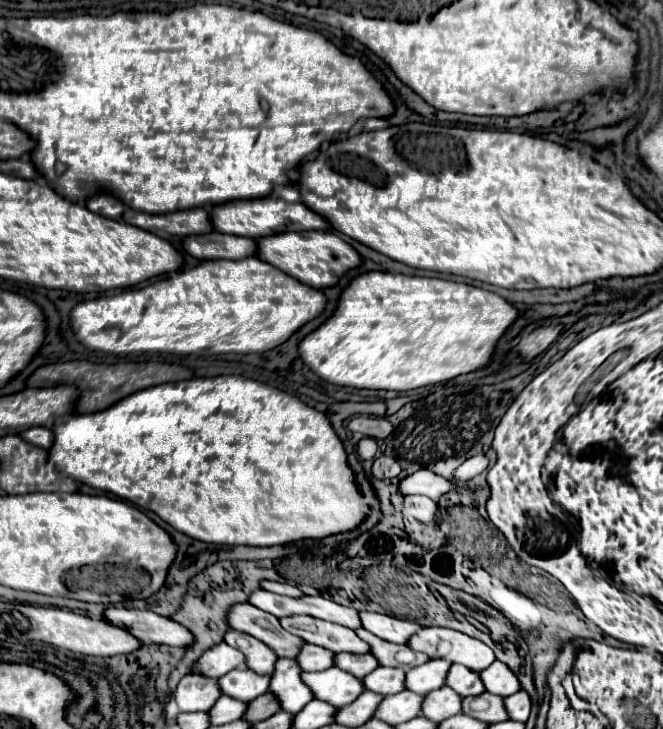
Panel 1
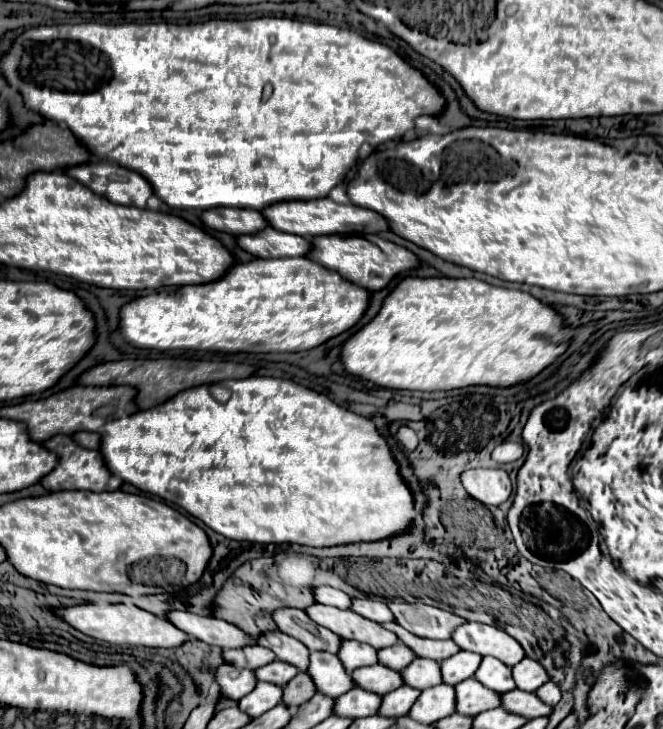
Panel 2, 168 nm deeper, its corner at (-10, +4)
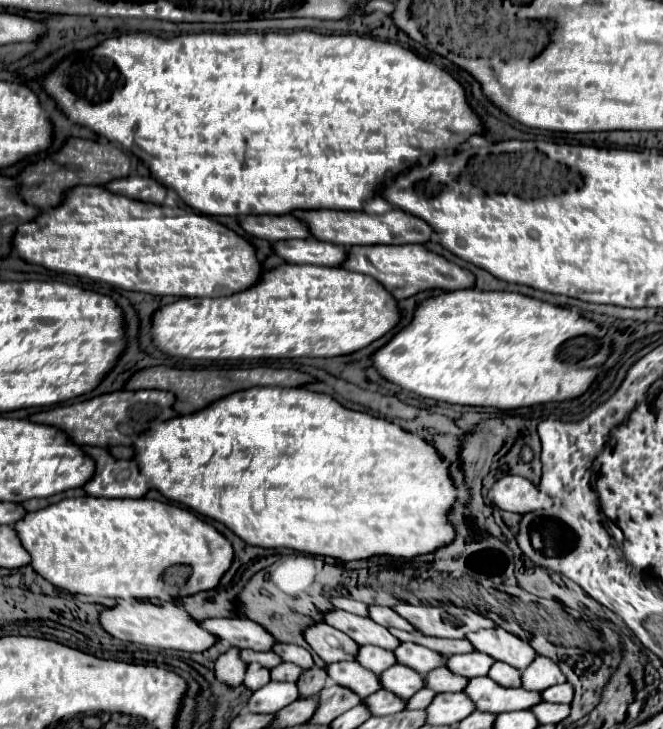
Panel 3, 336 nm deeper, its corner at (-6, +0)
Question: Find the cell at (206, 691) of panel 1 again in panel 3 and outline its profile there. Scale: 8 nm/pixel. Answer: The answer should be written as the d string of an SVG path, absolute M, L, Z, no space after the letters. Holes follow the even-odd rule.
M248 665L246 675L244 675L244 687L250 691L256 691L260 687L264 687L270 681L270 671L258 665Z

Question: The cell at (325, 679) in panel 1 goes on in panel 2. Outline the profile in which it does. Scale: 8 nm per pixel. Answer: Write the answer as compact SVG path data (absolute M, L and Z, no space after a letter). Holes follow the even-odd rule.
M370 665L370 667L360 667L354 673L354 681L358 687L366 691L374 691L378 695L386 695L398 687L402 687L402 675L386 665Z

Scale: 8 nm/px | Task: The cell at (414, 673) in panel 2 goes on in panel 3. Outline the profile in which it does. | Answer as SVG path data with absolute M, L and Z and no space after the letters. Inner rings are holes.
M436 667L434 671L426 673L424 683L434 693L442 693L442 691L462 691L462 687L466 687L468 681L462 679L460 675L454 675L446 667Z

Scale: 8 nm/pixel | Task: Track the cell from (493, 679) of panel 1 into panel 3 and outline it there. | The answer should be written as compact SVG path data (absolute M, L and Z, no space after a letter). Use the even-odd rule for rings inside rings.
M536 657L524 671L522 671L522 689L526 691L544 691L546 687L564 683L566 677L558 669L558 665L548 657Z

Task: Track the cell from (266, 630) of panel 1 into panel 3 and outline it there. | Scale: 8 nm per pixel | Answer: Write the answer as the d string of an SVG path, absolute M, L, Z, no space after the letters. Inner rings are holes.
M326 623L310 625L304 629L302 635L304 641L316 651L316 655L326 663L352 661L358 651L358 645L348 635Z

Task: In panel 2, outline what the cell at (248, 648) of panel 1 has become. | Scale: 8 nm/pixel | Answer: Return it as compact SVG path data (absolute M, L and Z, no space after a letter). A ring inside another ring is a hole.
M270 631L270 633L264 633L258 643L262 647L268 647L276 653L276 657L280 661L286 661L286 663L294 663L294 667L298 667L298 671L306 671L306 667L310 665L310 651L306 645L302 645L298 639L290 637L290 635L284 635L282 631Z

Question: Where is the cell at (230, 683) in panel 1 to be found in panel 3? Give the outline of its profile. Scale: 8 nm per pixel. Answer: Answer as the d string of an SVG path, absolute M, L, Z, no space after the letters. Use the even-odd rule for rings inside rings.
M280 663L278 667L270 669L270 679L272 681L290 681L290 683L294 683L300 677L300 673L302 673L302 669L298 665L294 665L294 663Z

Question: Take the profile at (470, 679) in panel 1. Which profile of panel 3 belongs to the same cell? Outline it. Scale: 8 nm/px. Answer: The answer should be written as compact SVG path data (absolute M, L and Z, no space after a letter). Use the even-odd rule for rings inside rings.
M496 661L490 667L488 677L492 681L496 681L498 685L502 685L502 687L520 687L520 671L506 665L506 663L500 663L500 661Z

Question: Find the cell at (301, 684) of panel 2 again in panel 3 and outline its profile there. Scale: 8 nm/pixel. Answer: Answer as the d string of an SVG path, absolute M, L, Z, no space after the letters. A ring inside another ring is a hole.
M312 667L312 669L308 669L300 675L296 685L298 685L300 697L304 697L304 699L306 697L316 697L326 687L326 671L322 671L318 667Z

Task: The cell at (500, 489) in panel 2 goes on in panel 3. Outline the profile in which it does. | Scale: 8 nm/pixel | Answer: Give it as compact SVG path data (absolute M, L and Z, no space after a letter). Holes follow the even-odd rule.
M504 475L496 479L490 495L498 509L514 513L532 511L538 507L550 507L550 503L554 503L548 495L542 495L536 485L518 475Z

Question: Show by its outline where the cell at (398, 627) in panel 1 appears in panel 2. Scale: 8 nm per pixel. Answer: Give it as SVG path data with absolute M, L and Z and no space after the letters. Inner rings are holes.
M390 601L390 611L394 613L396 621L418 637L428 639L452 639L452 633L466 623L464 617L458 617L450 611L426 605L426 603L404 603L404 601Z

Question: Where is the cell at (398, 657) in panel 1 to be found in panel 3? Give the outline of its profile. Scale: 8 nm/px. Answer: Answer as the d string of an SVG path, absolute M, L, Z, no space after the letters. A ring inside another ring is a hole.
M389 628L389 631L397 637L401 642L410 641L412 643L418 643L418 645L424 645L444 657L450 657L450 655L456 655L456 653L470 653L474 651L470 647L470 643L466 643L466 639L434 639L434 637L422 637L422 634L417 631L411 633L402 631L396 628Z

